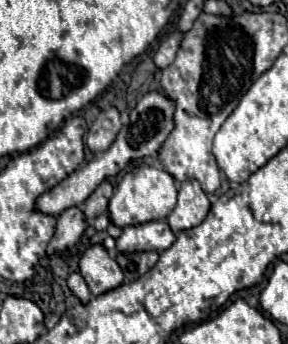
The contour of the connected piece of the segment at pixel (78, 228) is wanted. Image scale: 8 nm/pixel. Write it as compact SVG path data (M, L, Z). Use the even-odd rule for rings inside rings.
M69 207L57 217L55 235L49 241L49 255L73 247L87 227L87 219L79 207Z

